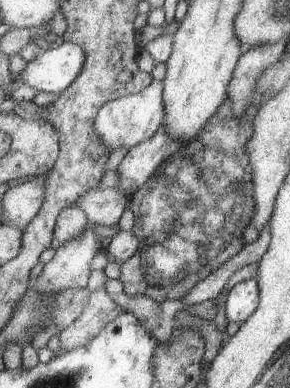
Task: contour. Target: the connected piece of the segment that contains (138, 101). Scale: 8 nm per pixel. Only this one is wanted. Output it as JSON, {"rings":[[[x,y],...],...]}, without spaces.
{"rings":[[[154,80],[142,92],[128,95],[106,103],[98,113],[95,128],[102,142],[112,151],[118,148],[132,148],[137,144],[150,140],[165,123],[165,84],[162,80]]]}

